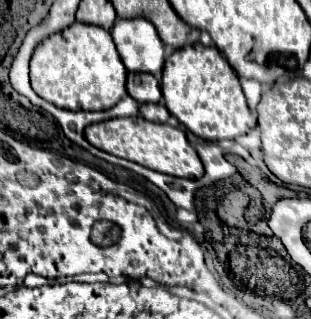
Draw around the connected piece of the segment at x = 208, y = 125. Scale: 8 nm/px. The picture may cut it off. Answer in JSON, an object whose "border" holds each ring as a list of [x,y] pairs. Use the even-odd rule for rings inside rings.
{"border":[[[202,31],[198,44],[174,50],[174,54],[164,62],[162,72],[164,104],[168,112],[174,118],[178,118],[180,124],[184,124],[192,134],[200,138],[206,140],[238,138],[242,134],[248,134],[256,126],[256,120],[250,116],[236,72],[230,68],[222,52],[211,45],[210,35]]]}

